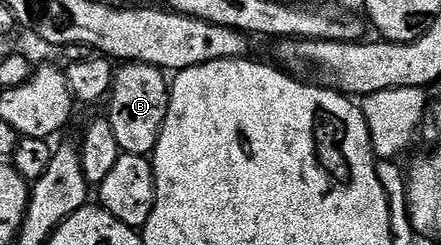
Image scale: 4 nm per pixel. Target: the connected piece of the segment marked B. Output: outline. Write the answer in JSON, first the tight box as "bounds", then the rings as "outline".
{"bounds":[107,61,170,157],"outline":[[[131,61],[122,64],[113,74],[113,87],[109,91],[107,106],[109,114],[107,120],[111,131],[115,131],[117,148],[121,153],[130,153],[140,157],[149,157],[154,147],[157,146],[157,136],[161,134],[161,128],[165,122],[165,116],[169,110],[170,82],[165,81],[166,74],[153,65],[144,65],[142,61]]]}

